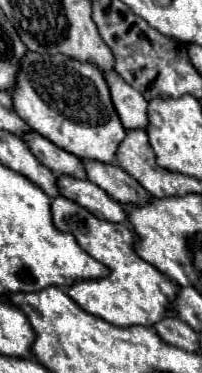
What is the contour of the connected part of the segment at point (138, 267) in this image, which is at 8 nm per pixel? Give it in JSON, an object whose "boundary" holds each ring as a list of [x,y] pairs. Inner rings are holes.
{"boundary":[[[61,195],[53,199],[51,213],[53,213],[53,225],[61,233],[71,233],[83,251],[87,251],[95,261],[103,263],[109,269],[107,277],[83,279],[67,289],[67,295],[83,311],[101,317],[117,327],[127,327],[127,325],[151,327],[165,315],[173,315],[169,311],[169,303],[177,295],[177,285],[171,283],[165,275],[161,275],[161,271],[157,271],[153,265],[145,263],[133,251],[131,247],[133,229],[129,227],[129,223],[113,223],[113,221],[99,219],[79,203],[73,203],[71,199],[65,199]]]}

